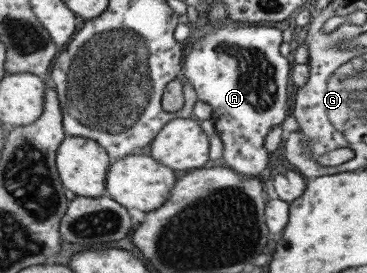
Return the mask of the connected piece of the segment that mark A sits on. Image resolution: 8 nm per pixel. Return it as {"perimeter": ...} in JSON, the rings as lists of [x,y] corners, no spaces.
{"perimeter":[[[232,20],[223,26],[210,26],[201,41],[195,42],[184,57],[184,78],[171,80],[163,94],[163,110],[174,113],[186,102],[183,82],[193,84],[199,100],[213,106],[212,119],[224,143],[226,166],[243,175],[263,172],[269,162],[264,146],[273,126],[287,116],[287,80],[291,66],[277,48],[281,34],[275,28],[245,28]]]}

